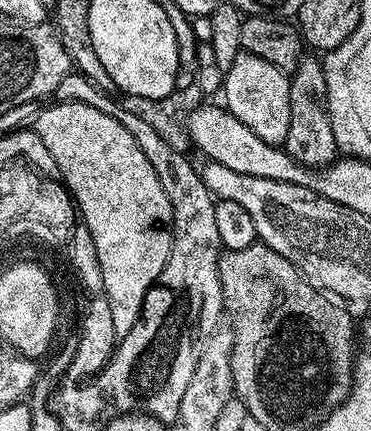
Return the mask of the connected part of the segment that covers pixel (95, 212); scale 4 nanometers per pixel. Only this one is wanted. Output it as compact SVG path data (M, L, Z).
M70 100L53 102L50 108L43 109L33 128L42 146L49 151L50 158L57 163L60 179L68 188L76 211L94 240L104 293L109 299L115 324L133 324L141 313L145 295L158 283L160 272L168 266L173 240L173 207L147 154L141 149L140 139L118 117L95 110L95 106Z

